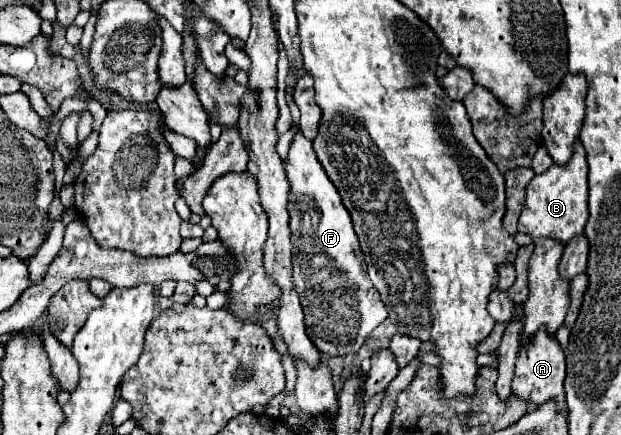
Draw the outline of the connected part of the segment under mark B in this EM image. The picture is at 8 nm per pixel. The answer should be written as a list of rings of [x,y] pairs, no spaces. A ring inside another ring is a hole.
[[[581,142],[575,144],[573,158],[567,166],[553,164],[547,172],[535,176],[527,184],[527,200],[519,218],[519,232],[531,238],[553,238],[567,244],[573,236],[579,236],[587,222],[587,160]]]

